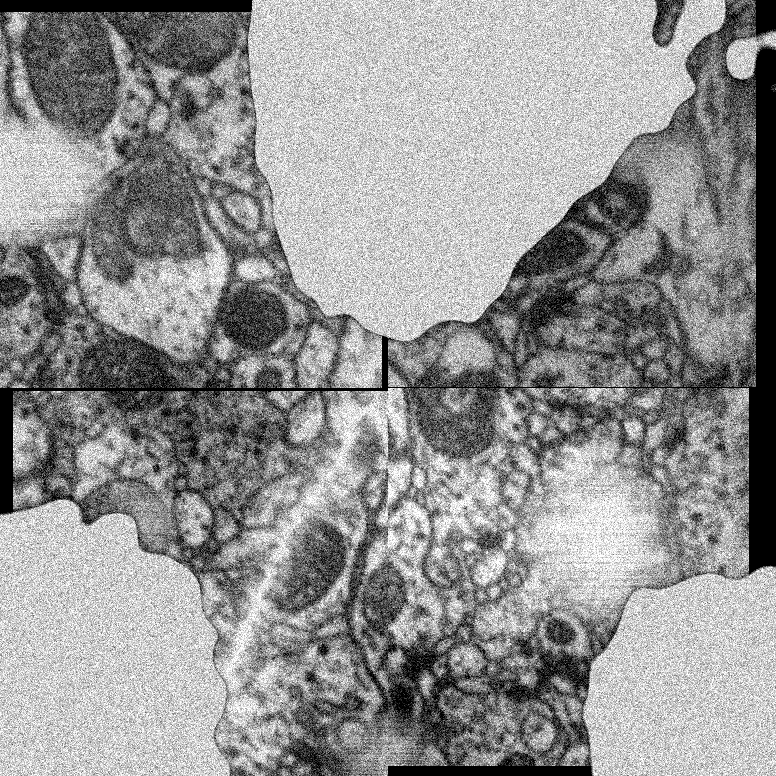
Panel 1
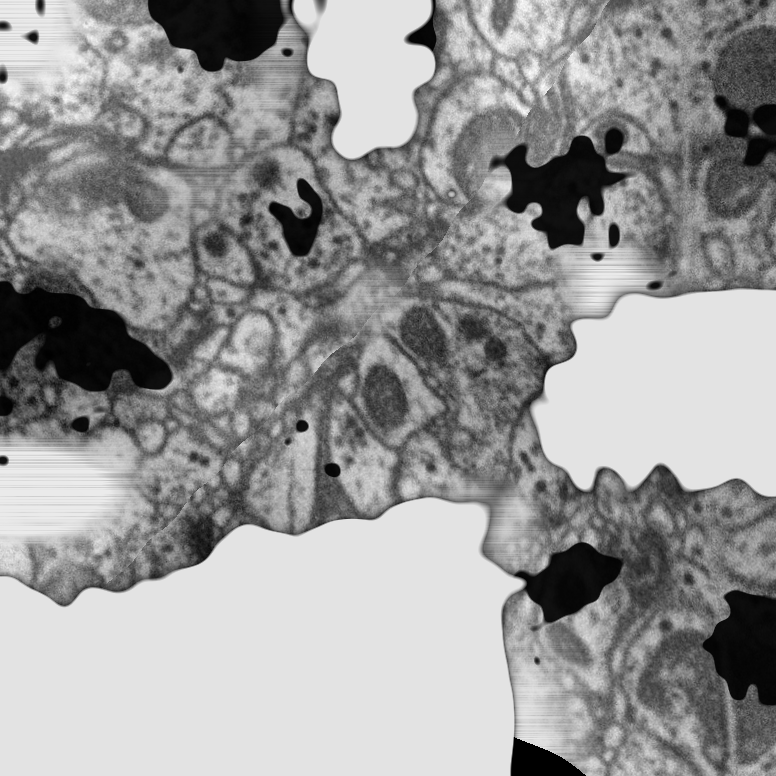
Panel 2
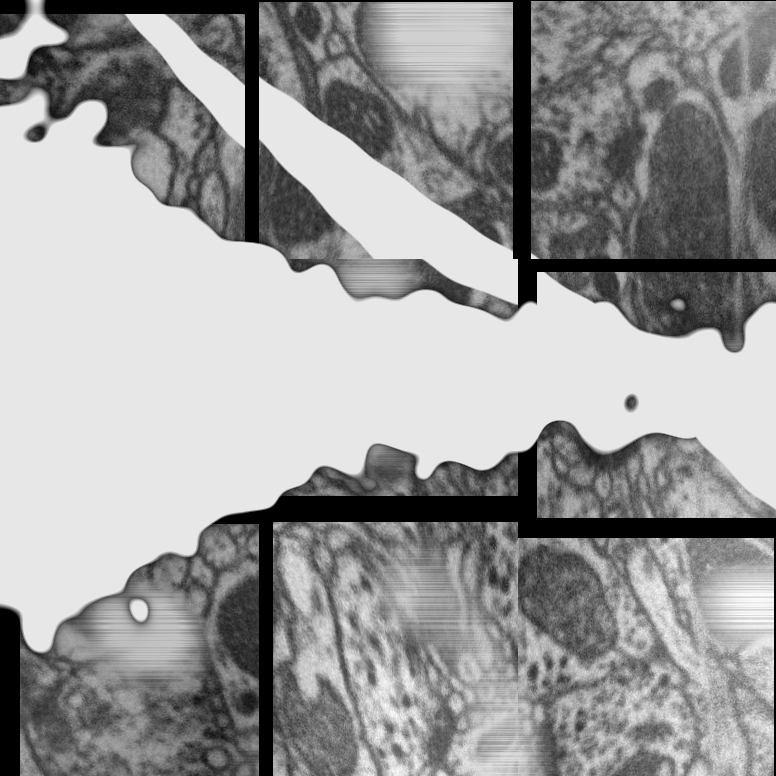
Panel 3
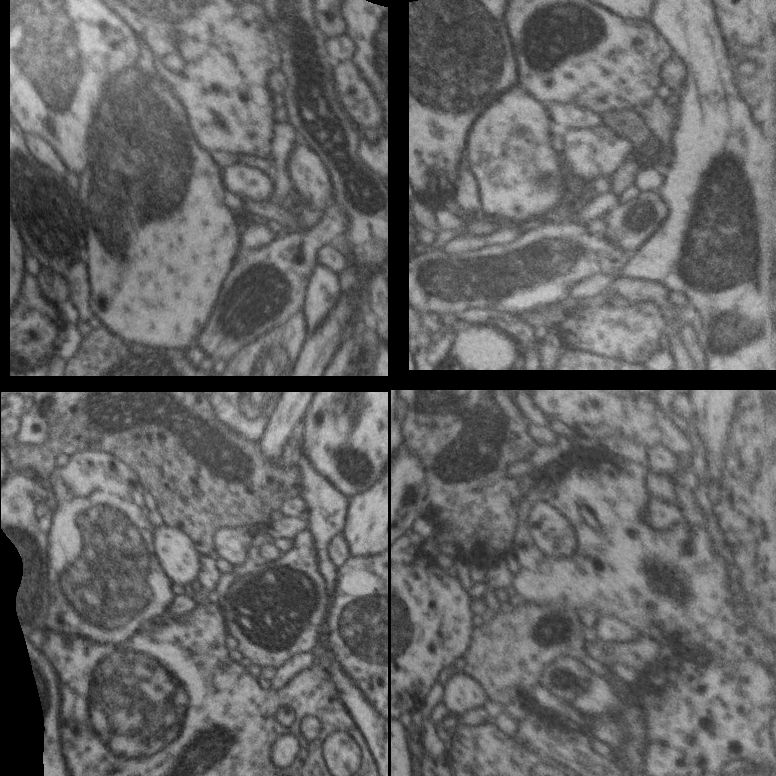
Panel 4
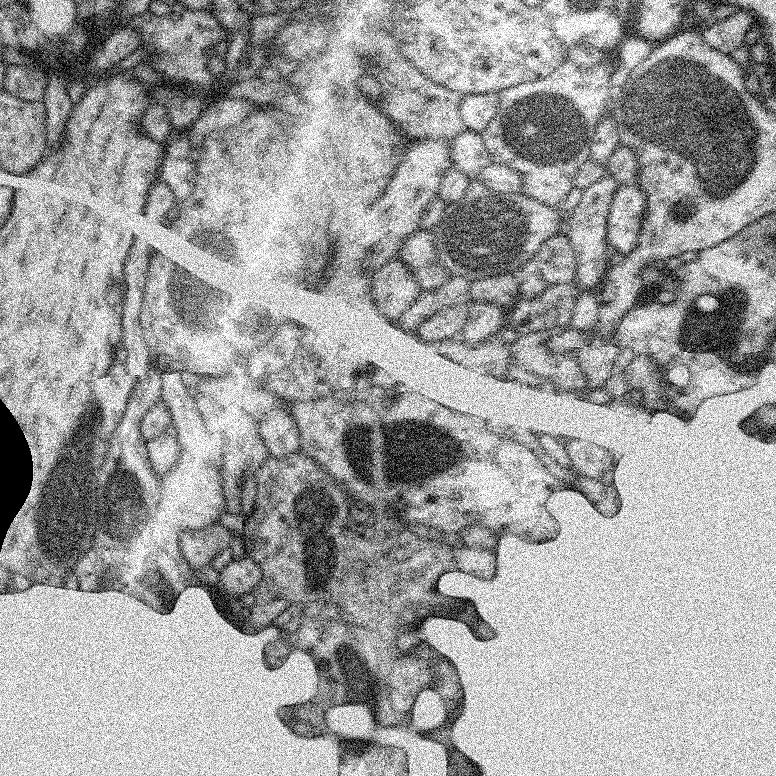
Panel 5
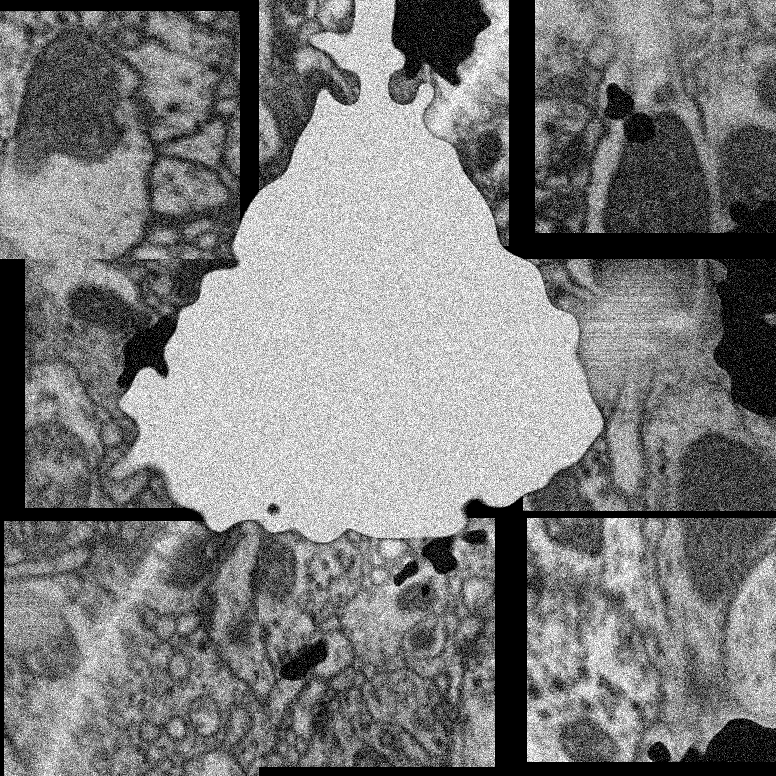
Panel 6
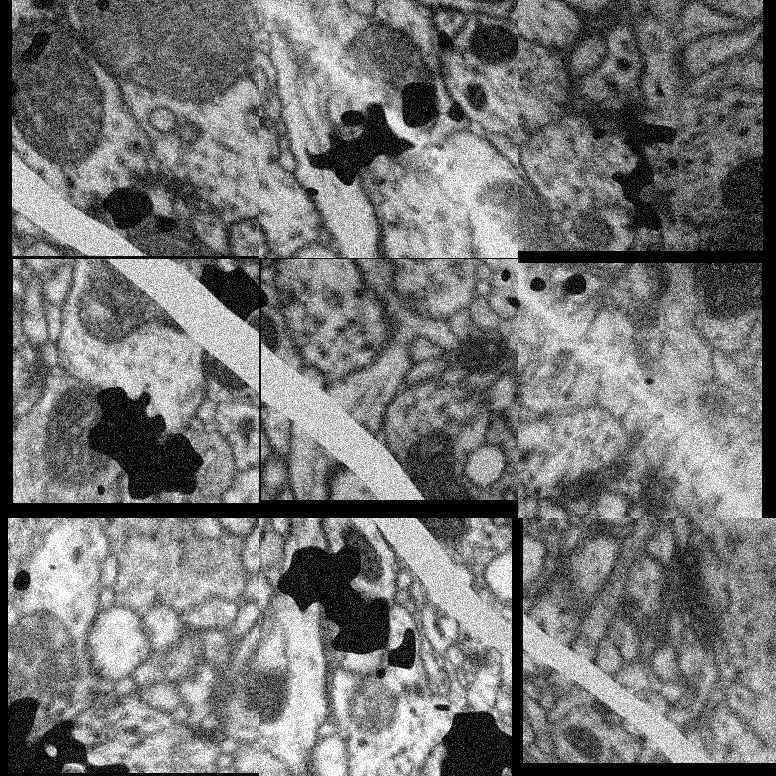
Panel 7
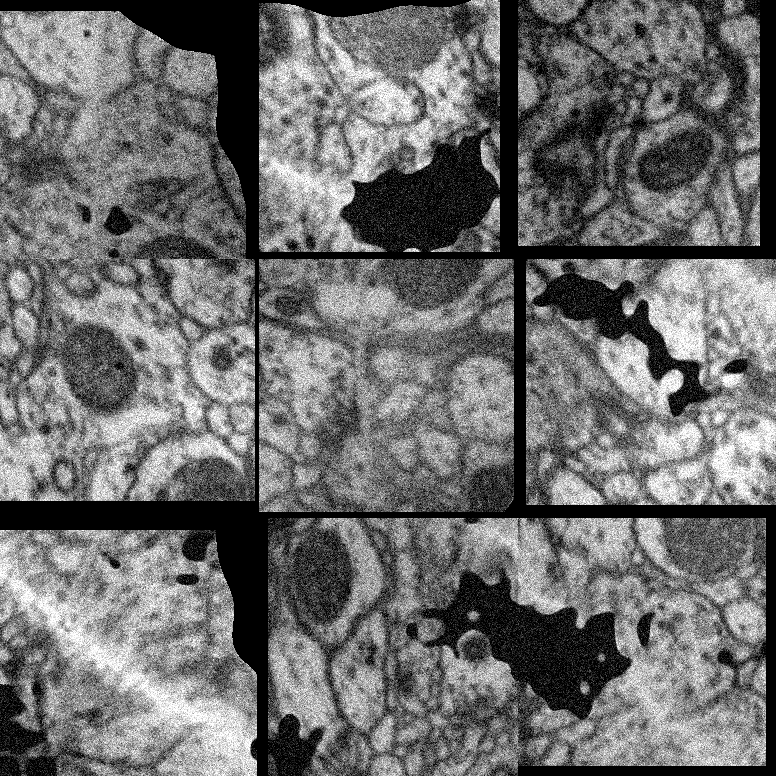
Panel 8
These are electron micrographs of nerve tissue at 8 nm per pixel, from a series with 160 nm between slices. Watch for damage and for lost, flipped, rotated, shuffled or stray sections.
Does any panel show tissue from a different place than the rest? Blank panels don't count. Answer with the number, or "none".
5

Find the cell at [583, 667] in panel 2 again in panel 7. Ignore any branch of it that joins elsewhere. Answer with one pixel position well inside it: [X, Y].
[596, 751]

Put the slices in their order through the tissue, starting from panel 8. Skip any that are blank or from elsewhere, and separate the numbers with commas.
8, 2, 7, 1, 4, 6, 3

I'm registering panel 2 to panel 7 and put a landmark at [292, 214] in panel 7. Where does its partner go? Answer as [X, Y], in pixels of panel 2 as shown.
[249, 112]

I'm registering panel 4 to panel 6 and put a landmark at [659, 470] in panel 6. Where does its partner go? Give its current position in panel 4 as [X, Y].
[760, 539]

